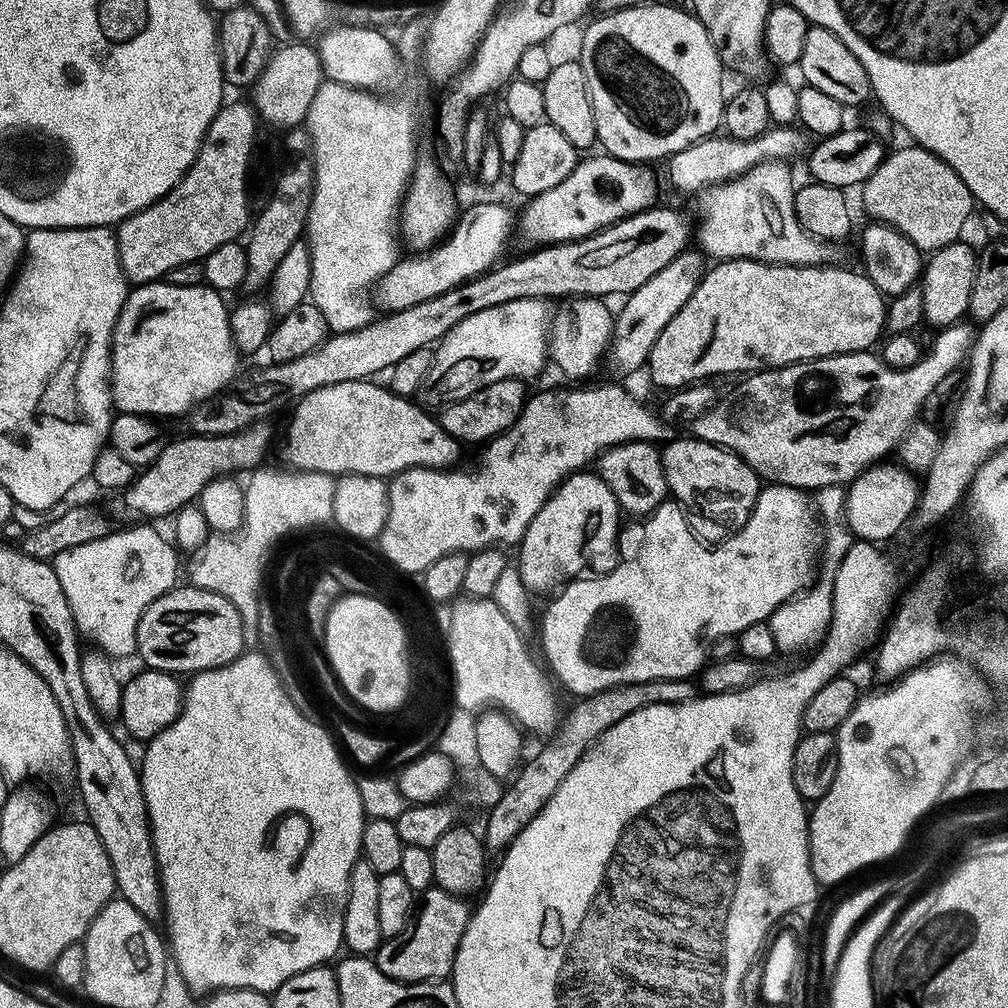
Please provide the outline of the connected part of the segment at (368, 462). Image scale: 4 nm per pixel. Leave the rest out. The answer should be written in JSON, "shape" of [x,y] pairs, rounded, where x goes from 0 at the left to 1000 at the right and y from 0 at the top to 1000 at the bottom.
{"shape":[[[368,376],[335,379],[319,383],[304,391],[293,402],[294,410],[286,421],[286,438],[282,440],[282,452],[291,465],[319,467],[336,474],[342,470],[351,472],[375,472],[388,474],[405,464],[443,465],[456,452],[457,438],[447,433],[432,412],[420,409],[406,394],[397,393],[388,384],[369,381]]]}

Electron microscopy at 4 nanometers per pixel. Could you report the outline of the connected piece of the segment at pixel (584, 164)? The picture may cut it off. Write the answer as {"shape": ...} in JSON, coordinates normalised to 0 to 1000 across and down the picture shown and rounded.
{"shape":[[[594,154],[584,159],[576,158],[571,168],[558,177],[550,188],[542,188],[521,201],[524,203],[517,214],[515,211],[514,226],[520,229],[521,236],[530,242],[528,244],[564,242],[566,238],[576,238],[652,201],[651,193],[655,187],[642,162]]]}

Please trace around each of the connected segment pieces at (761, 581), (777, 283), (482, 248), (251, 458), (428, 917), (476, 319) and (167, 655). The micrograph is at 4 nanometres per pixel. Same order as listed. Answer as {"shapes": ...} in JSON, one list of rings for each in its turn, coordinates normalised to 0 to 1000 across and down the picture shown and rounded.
{"shapes":[[[[769,478],[759,479],[754,485],[750,501],[742,517],[729,530],[723,532],[720,536],[713,537],[709,542],[703,542],[692,535],[690,529],[685,523],[685,516],[680,505],[667,494],[657,497],[648,508],[627,518],[624,524],[622,521],[615,529],[613,555],[610,563],[606,563],[598,569],[584,570],[584,575],[572,573],[559,580],[547,592],[549,595],[545,597],[544,604],[540,607],[540,616],[536,619],[536,639],[540,642],[540,651],[544,654],[545,660],[543,659],[543,662],[546,667],[546,662],[548,662],[549,668],[547,667],[547,670],[549,672],[552,670],[565,686],[571,687],[572,691],[584,690],[614,679],[645,677],[646,675],[660,675],[661,673],[682,675],[689,672],[689,667],[691,666],[691,670],[699,662],[706,640],[710,636],[733,632],[734,627],[740,625],[740,621],[748,621],[748,617],[762,615],[769,603],[776,601],[786,592],[794,590],[799,583],[807,578],[808,568],[812,563],[812,553],[815,548],[815,521],[808,507],[807,497],[803,493],[801,496],[798,492],[801,491],[792,484],[785,484],[779,480]]],[[[715,258],[707,261],[694,277],[694,283],[685,292],[685,300],[661,319],[661,327],[653,331],[653,339],[643,352],[642,368],[647,368],[647,377],[655,385],[671,385],[679,387],[691,379],[698,379],[701,373],[714,373],[717,369],[745,370],[747,367],[779,365],[785,361],[794,361],[797,357],[811,357],[816,353],[830,353],[831,351],[843,351],[844,349],[860,349],[866,344],[869,336],[872,338],[879,329],[879,318],[881,316],[881,303],[877,291],[863,280],[863,276],[856,269],[844,270],[841,266],[829,266],[830,264],[818,264],[809,262],[808,264],[792,264],[791,262],[761,262],[755,258]]],[[[472,202],[461,210],[459,207],[439,240],[421,251],[406,253],[406,258],[394,257],[393,263],[371,283],[372,305],[381,306],[377,308],[382,311],[398,310],[415,300],[442,292],[442,288],[453,286],[472,274],[479,274],[503,248],[508,226],[510,230],[510,210],[508,214],[500,202]]],[[[259,419],[250,422],[249,425],[240,429],[231,429],[228,433],[199,433],[197,431],[186,431],[180,437],[168,436],[163,441],[161,450],[157,450],[157,454],[146,464],[142,465],[136,471],[135,475],[122,485],[123,504],[131,512],[139,512],[135,514],[147,514],[143,512],[166,512],[170,513],[179,504],[186,500],[191,499],[197,493],[207,478],[214,475],[215,472],[223,470],[238,470],[241,464],[245,466],[257,465],[263,459],[261,457],[266,452],[266,447],[270,444],[270,425],[269,420]]],[[[428,879],[419,885],[411,901],[411,908],[401,924],[394,929],[382,932],[371,945],[375,962],[388,972],[400,972],[403,976],[419,976],[422,974],[437,974],[447,969],[452,943],[456,938],[458,927],[464,918],[466,901],[459,897],[455,888],[444,886],[442,883]]],[[[511,298],[498,304],[486,304],[486,308],[474,308],[466,315],[458,315],[440,332],[431,349],[431,360],[427,374],[427,386],[438,397],[438,402],[453,401],[456,397],[474,391],[490,379],[520,377],[532,373],[546,357],[546,313],[544,298]]],[[[176,581],[161,589],[137,617],[134,650],[152,667],[193,669],[232,657],[243,646],[240,613],[220,589],[191,581]]]]}

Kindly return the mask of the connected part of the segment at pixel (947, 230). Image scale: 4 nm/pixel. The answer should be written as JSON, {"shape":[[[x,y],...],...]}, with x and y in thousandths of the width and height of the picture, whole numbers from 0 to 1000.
{"shape":[[[904,145],[882,150],[855,184],[857,206],[866,219],[881,222],[919,252],[949,241],[960,222],[966,199],[958,181],[920,147]]]}

